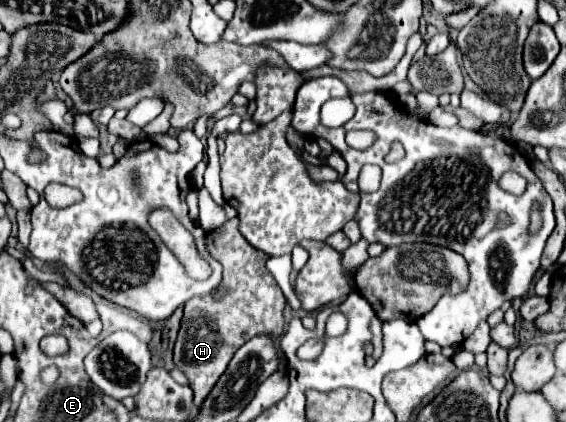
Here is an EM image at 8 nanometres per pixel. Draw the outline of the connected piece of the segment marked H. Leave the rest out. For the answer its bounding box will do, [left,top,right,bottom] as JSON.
[173,218,287,406]

